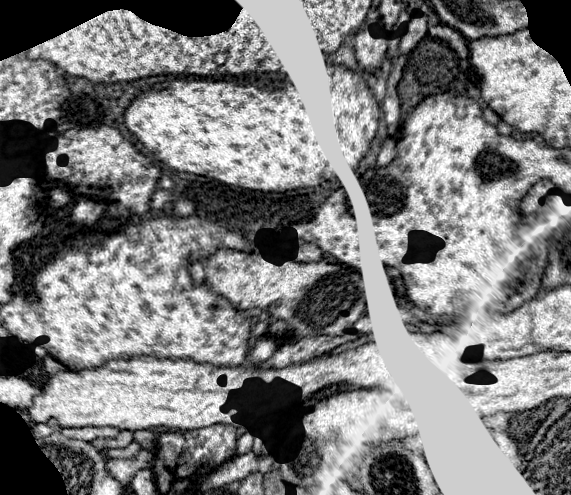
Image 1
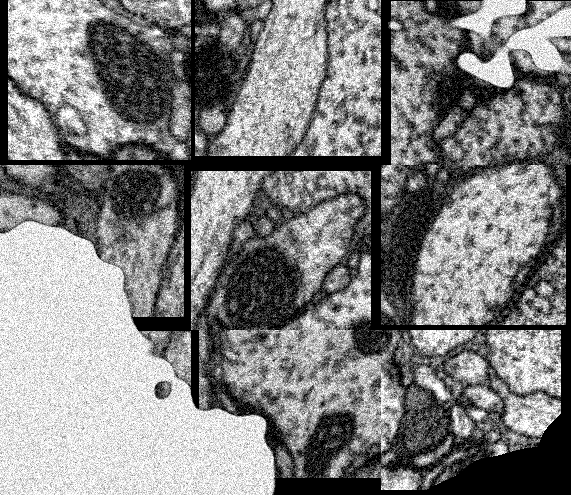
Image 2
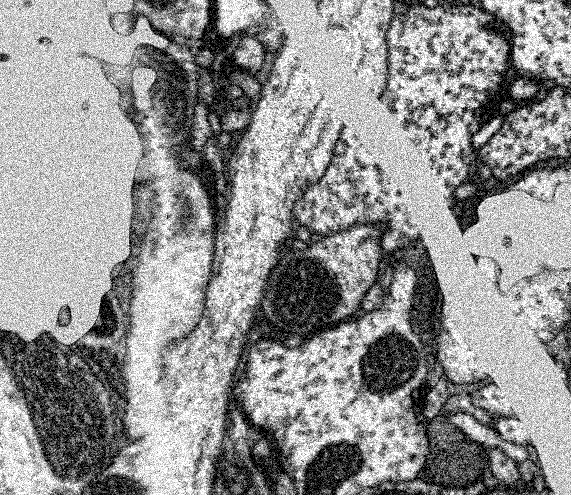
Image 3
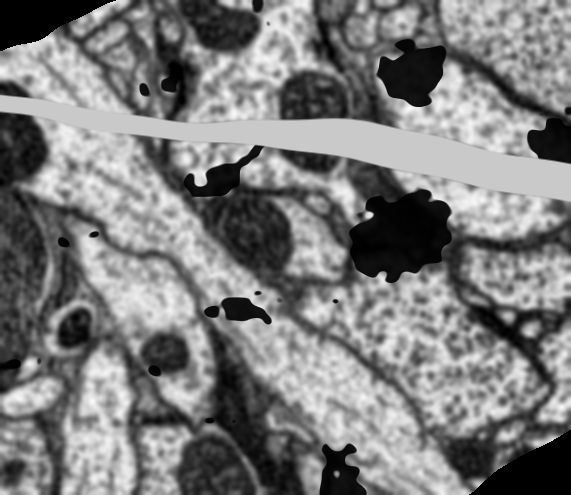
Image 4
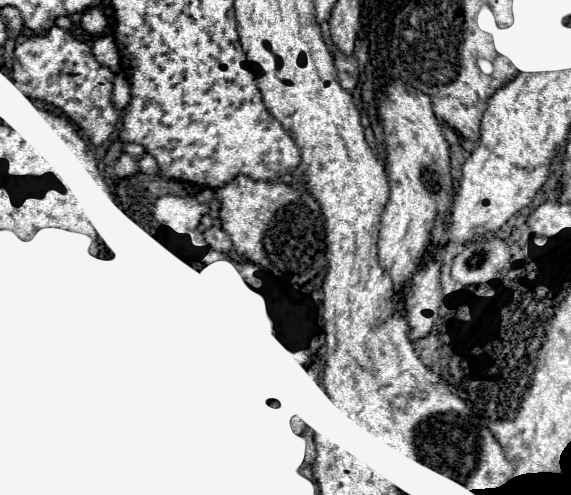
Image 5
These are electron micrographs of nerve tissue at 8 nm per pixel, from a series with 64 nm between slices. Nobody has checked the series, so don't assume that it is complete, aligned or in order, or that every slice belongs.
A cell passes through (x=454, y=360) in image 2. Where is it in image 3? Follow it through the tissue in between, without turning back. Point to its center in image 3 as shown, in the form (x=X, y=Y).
(x=498, y=400)

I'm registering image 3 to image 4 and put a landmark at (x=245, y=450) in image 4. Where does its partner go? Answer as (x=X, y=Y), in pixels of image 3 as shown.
(x=196, y=106)

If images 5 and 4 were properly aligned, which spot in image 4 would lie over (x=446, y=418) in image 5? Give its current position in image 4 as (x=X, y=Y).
(x=27, y=169)

